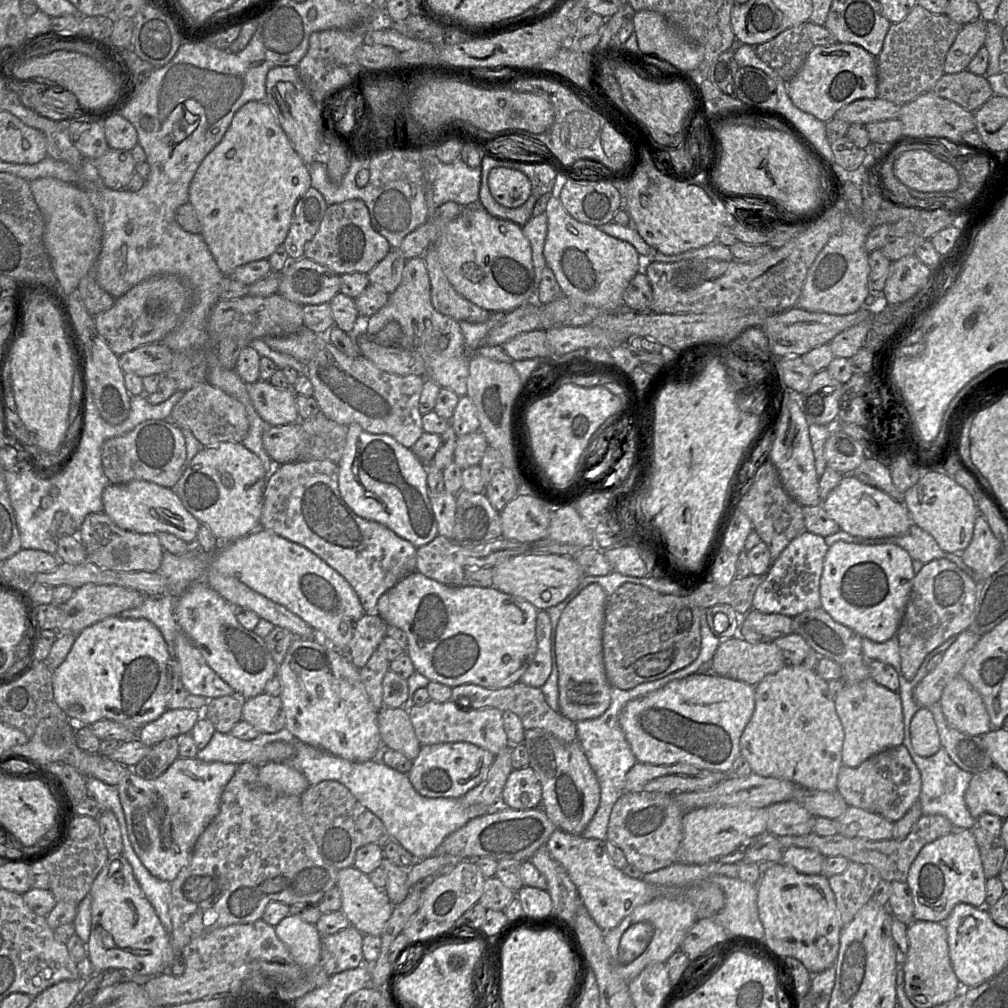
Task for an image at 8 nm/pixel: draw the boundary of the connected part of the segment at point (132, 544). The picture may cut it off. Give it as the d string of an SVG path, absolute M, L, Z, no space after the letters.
M104 512L88 514L79 531L79 540L87 552L87 560L113 571L155 572L161 565L164 549L157 534L140 534L118 527Z

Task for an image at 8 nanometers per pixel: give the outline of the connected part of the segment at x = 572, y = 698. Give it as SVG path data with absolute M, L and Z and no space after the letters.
M597 583L584 588L563 610L556 630L559 712L574 723L595 719L610 706L611 685L603 661L607 595Z

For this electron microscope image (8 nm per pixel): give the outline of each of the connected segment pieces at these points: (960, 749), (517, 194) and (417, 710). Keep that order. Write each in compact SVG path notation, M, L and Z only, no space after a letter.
M939 702L929 709L938 728L941 746L961 769L976 774L994 765L981 736L965 734L950 725Z
M503 166L490 170L488 188L495 201L508 208L523 205L531 194L529 178L519 170Z
M429 699L423 705L413 705L407 712L421 745L469 742L495 756L511 745L504 730L503 711L497 708L466 709L459 708L452 700L439 703Z

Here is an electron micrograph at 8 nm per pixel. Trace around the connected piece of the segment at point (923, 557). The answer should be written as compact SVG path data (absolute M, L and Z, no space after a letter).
M913 524L908 532L901 536L864 538L852 536L839 530L835 534L824 537L824 540L829 547L836 541L866 545L896 544L906 550L912 559L916 559L923 564L927 564L934 559L946 558L973 577L973 571L964 563L961 557L963 551L953 553L943 551L936 540L916 524Z

